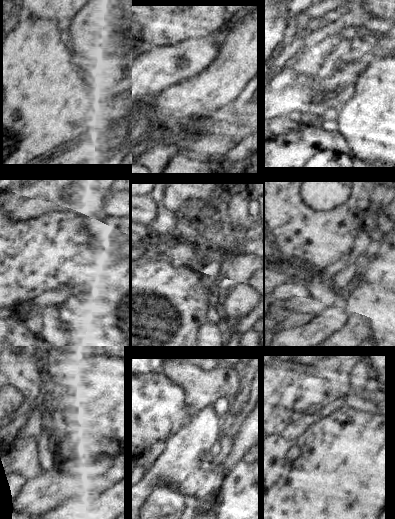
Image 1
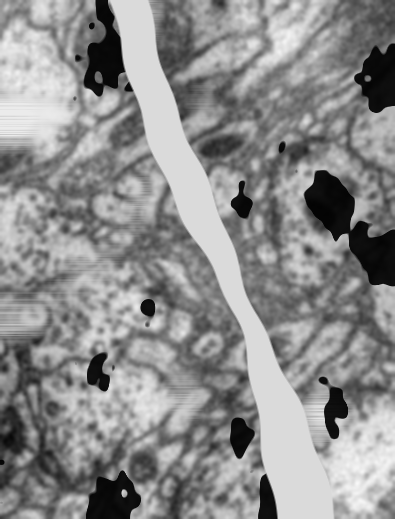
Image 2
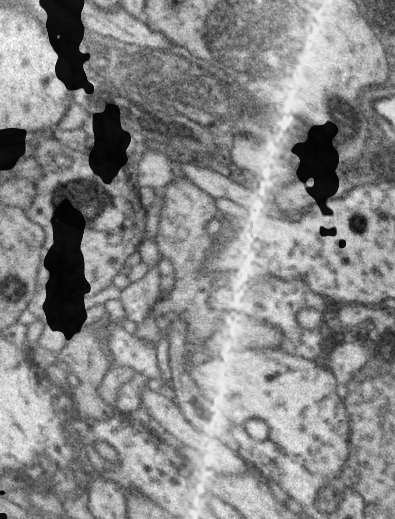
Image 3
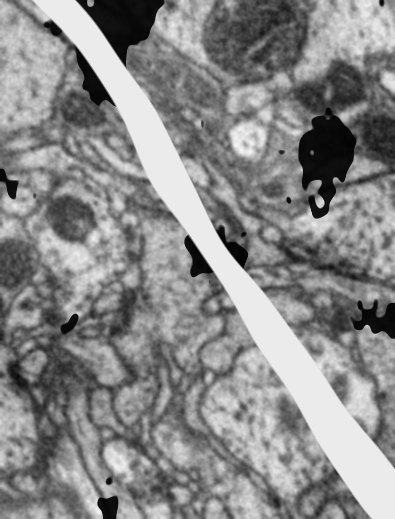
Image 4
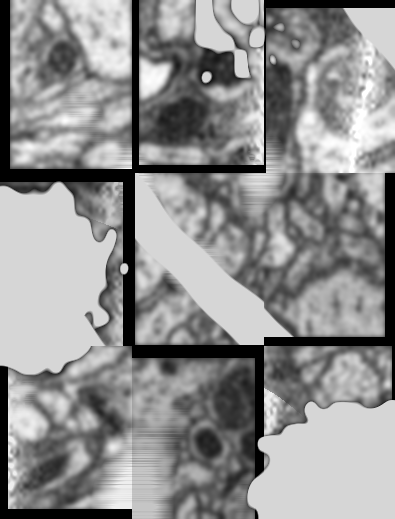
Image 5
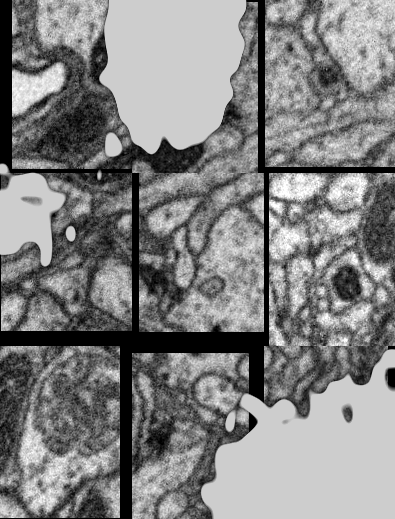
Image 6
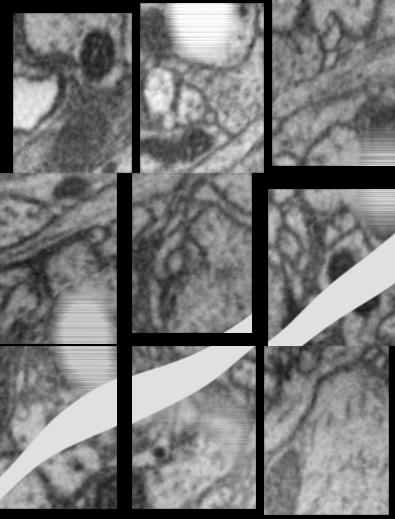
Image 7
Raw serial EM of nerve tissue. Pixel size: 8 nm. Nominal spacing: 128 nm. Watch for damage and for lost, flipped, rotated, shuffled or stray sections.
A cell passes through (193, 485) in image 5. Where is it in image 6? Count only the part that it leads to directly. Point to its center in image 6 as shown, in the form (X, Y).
(360, 315)

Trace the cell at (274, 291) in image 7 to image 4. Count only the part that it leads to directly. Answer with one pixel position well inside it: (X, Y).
(169, 312)

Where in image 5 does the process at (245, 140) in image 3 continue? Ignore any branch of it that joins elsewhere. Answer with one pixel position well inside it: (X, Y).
(31, 424)

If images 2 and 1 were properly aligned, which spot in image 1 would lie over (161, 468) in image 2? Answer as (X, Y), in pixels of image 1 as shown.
(194, 470)

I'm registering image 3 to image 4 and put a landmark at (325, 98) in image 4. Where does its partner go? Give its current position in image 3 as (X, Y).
(308, 116)

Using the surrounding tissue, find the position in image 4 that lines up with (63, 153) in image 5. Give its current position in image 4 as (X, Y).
(70, 193)

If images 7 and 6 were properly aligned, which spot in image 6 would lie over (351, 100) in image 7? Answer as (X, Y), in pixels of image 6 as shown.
(356, 133)

